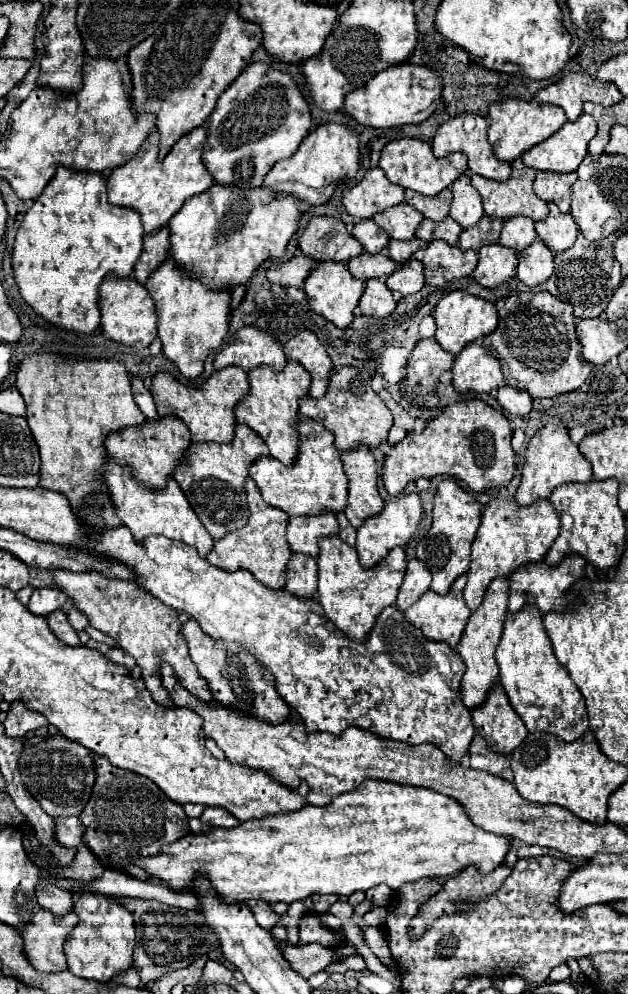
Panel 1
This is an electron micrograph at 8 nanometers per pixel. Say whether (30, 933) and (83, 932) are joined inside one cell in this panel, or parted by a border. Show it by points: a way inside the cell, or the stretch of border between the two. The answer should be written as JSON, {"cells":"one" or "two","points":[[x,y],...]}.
{"cells":"two","points":[[67,970],[67,959],[64,953],[65,940],[67,939],[67,936],[72,932],[72,929],[78,924],[79,921],[79,917],[73,912]]}

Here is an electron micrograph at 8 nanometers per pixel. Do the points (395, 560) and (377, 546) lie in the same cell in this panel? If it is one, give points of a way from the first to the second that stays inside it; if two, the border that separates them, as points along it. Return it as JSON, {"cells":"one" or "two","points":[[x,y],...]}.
{"cells":"two","points":[[355,547],[360,563],[367,568],[379,563],[394,547],[404,547]]}

